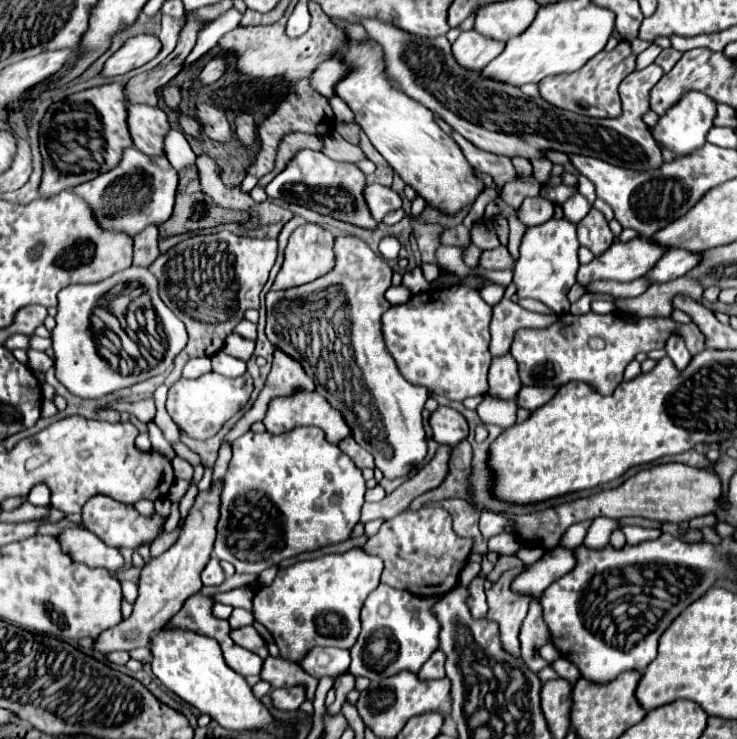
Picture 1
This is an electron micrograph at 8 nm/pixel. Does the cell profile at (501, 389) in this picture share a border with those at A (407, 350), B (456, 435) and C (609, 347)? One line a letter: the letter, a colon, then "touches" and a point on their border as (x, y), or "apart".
A: touches (487, 375)
B: apart
C: touches (517, 368)

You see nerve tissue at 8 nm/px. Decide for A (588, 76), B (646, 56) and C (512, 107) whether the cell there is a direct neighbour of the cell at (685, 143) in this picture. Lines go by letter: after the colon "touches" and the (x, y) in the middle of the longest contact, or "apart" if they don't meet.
A: apart
B: apart
C: touches (654, 138)

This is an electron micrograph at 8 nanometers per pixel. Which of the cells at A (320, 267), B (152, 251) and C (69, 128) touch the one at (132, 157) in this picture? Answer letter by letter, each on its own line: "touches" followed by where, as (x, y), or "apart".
A: apart
B: touches (145, 227)
C: touches (107, 171)

